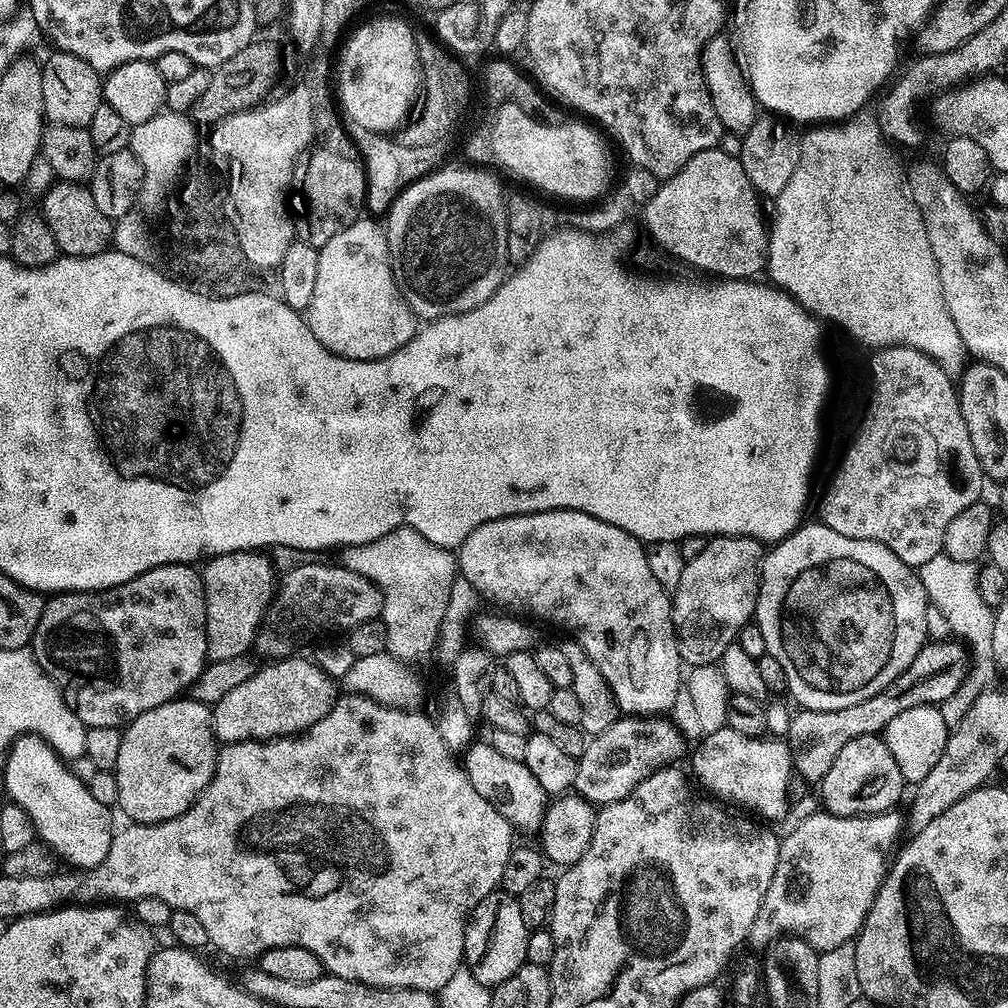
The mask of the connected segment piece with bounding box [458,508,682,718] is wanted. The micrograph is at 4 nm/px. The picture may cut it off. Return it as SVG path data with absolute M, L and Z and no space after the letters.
M556 508L552 512L531 512L525 516L511 516L510 518L498 518L478 526L474 534L466 538L458 549L458 570L459 573L469 579L477 589L481 597L493 600L501 604L501 609L512 614L524 614L529 612L540 620L553 620L560 628L569 632L569 637L574 638L575 643L580 645L581 650L588 655L594 666L602 674L616 699L616 707L621 713L631 714L636 718L652 718L657 714L664 714L667 708L676 704L676 699L682 696L682 661L676 631L672 625L672 598L669 592L662 586L658 586L658 578L650 571L650 562L646 562L646 548L637 536L631 536L626 530L618 526L610 526L610 522L602 522L585 512L575 512L569 508Z

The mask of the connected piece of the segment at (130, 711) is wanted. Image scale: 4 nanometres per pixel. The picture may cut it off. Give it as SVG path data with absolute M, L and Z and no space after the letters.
M163 564L157 568L146 570L138 578L130 582L122 582L113 588L104 588L101 592L62 592L53 595L45 603L44 613L38 622L38 630L34 630L30 651L36 657L38 666L59 686L64 693L68 707L78 714L85 728L94 726L110 726L120 728L138 719L146 710L154 710L158 706L168 704L172 700L183 697L192 685L203 674L205 665L209 663L208 639L206 638L206 598L204 597L204 578L199 571L195 572L192 564Z

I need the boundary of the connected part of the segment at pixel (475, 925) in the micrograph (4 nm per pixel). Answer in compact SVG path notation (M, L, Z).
M503 890L486 894L486 898L482 898L482 902L478 902L478 906L472 911L468 926L464 929L463 963L478 982L493 989L506 982L506 978L510 978L514 970L526 963L528 933L528 927L522 922L517 897Z

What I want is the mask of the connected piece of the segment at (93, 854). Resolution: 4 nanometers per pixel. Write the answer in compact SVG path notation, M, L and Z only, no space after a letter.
M20 736L7 749L6 755L4 788L8 791L7 799L27 814L33 833L60 860L64 859L79 870L91 870L100 865L106 854L110 854L114 835L110 809L90 795L88 786L69 771L69 765L41 736Z

